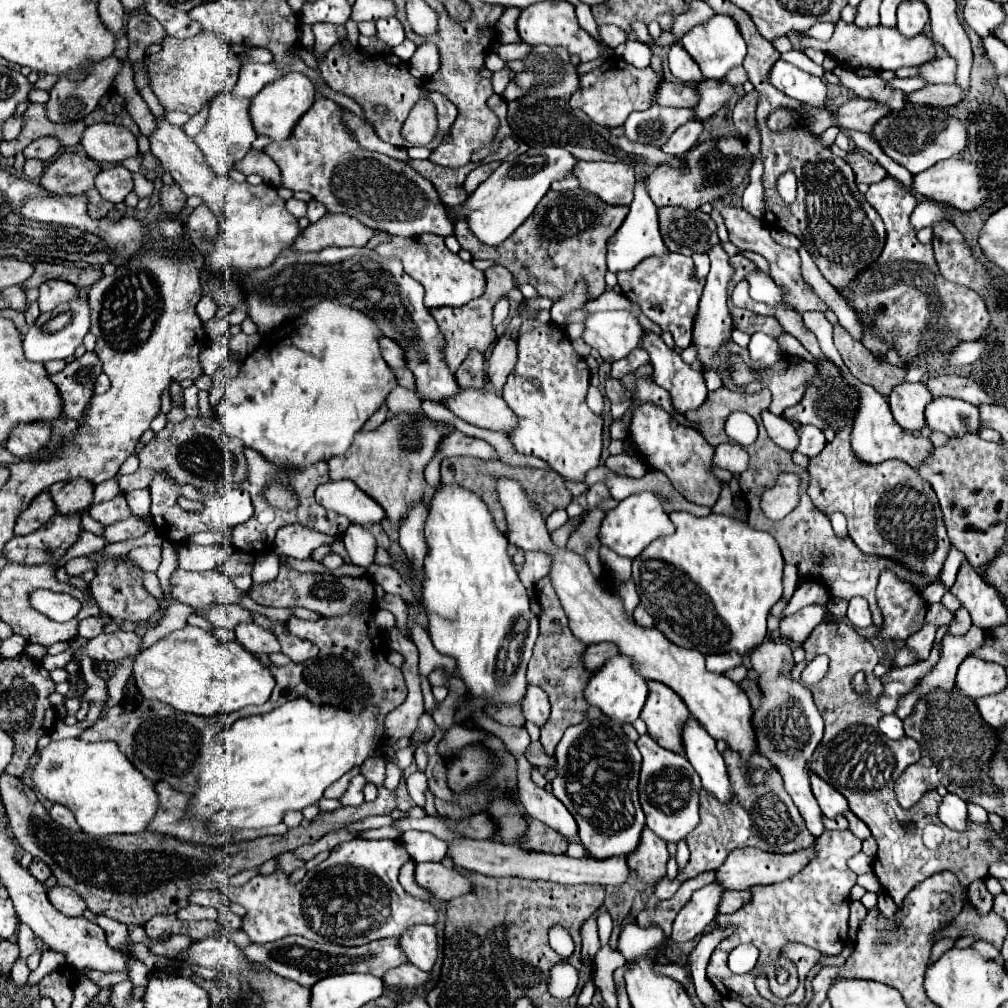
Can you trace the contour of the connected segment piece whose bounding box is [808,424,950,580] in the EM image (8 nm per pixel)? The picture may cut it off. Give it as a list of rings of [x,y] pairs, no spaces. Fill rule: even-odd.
[[[846,424],[836,432],[836,438],[828,442],[818,456],[810,458],[808,472],[812,476],[812,482],[808,486],[808,496],[822,514],[829,514],[828,518],[834,510],[840,510],[846,516],[848,536],[862,552],[896,560],[908,570],[916,570],[918,574],[930,576],[930,580],[934,580],[934,576],[940,576],[942,566],[948,558],[950,540],[946,536],[944,518],[932,486],[902,460],[886,460],[882,464],[866,464],[858,460],[850,448],[850,434],[852,424]]]

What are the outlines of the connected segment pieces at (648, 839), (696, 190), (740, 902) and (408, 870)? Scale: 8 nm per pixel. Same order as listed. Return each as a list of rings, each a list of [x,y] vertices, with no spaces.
[[[644,828],[642,844],[638,846],[638,852],[630,856],[628,866],[636,872],[638,880],[644,884],[656,886],[666,876],[666,862],[668,862],[668,850],[666,842],[658,840],[648,828]]]
[[[716,138],[706,140],[694,150],[686,154],[686,158],[692,158],[692,170],[682,176],[680,172],[674,172],[674,168],[658,166],[654,172],[650,172],[644,180],[646,190],[656,204],[656,208],[664,206],[680,206],[684,210],[696,210],[704,202],[712,202],[716,198],[722,198],[730,190],[738,188],[742,184],[742,178],[750,170],[750,154],[746,150],[746,144],[738,138]]]
[[[744,890],[744,892],[724,892],[722,900],[718,904],[718,912],[720,914],[732,914],[738,908],[742,908],[748,900],[750,900],[750,892],[748,890]]]
[[[412,860],[400,868],[400,884],[406,888],[406,892],[410,892],[414,896],[422,896],[422,900],[430,900],[430,894],[424,888],[418,888],[414,884],[414,868],[416,866]]]

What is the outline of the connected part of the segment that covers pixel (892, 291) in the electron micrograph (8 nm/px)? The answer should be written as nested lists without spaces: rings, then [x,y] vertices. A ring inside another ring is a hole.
[[[886,176],[882,182],[872,184],[870,190],[866,192],[866,200],[880,212],[880,218],[884,220],[887,232],[886,246],[882,250],[880,260],[876,260],[862,276],[856,276],[854,284],[850,284],[846,300],[856,312],[874,312],[876,308],[884,306],[878,318],[874,318],[874,332],[878,332],[878,336],[882,336],[884,340],[894,342],[894,346],[900,348],[902,358],[908,360],[908,364],[912,366],[932,364],[930,372],[936,372],[944,366],[944,356],[958,342],[978,340],[980,336],[984,336],[990,320],[986,304],[982,304],[982,298],[974,290],[942,278],[934,258],[932,244],[918,242],[916,230],[910,228],[910,214],[916,208],[916,198],[910,192],[906,192],[894,178]]]

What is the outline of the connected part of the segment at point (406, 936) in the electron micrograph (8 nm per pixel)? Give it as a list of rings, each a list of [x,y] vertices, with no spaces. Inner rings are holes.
[[[428,924],[410,926],[400,938],[400,948],[406,958],[424,972],[430,972],[436,962],[436,928]]]

